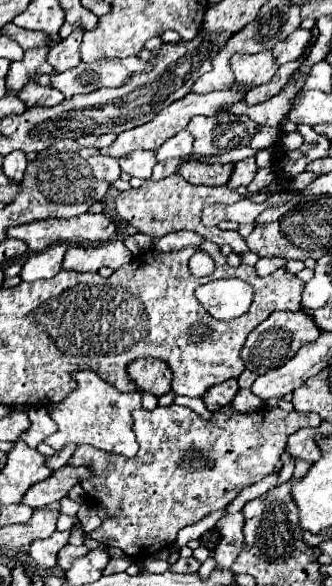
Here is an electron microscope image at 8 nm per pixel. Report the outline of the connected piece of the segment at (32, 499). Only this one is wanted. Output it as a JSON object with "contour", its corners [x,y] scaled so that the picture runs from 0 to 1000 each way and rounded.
{"contour":[[[193,795],[187,802],[163,805],[145,819],[127,819],[102,826],[78,843],[72,843],[72,860],[127,867],[139,860],[175,857],[205,843],[205,836],[229,826],[241,826],[259,816],[277,816],[283,809],[259,799],[223,799],[223,795]]]}

